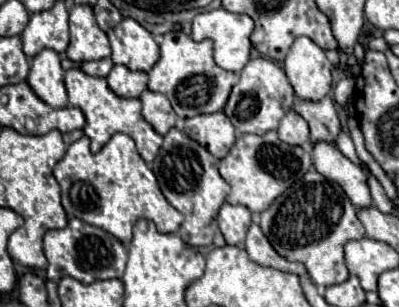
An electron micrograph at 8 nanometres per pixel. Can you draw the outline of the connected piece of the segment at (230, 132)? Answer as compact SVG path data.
M223 112L187 118L183 122L183 132L217 158L223 158L235 142L235 128Z

